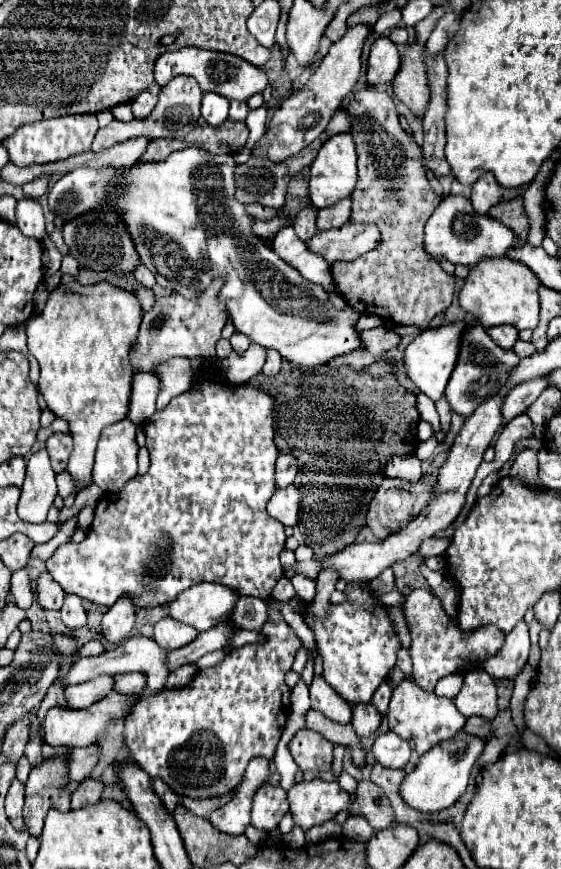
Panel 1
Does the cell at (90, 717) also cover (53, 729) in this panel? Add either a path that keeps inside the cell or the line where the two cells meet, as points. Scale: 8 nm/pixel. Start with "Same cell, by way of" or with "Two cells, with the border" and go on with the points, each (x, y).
Same cell, by way of (71, 725)

